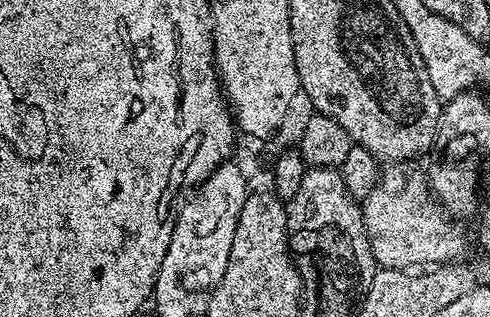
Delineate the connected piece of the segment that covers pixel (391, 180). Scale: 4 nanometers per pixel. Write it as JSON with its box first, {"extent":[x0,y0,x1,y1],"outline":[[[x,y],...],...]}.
{"extent":[360,169,466,270],"outline":[[[388,169],[379,176],[378,182],[363,196],[360,212],[372,258],[381,268],[409,270],[432,267],[455,262],[463,256],[466,245],[463,226],[453,223],[447,212],[437,207],[425,184],[408,179],[400,169]]]}

